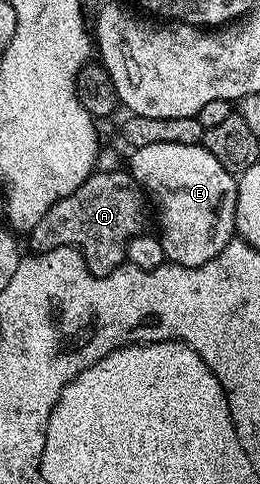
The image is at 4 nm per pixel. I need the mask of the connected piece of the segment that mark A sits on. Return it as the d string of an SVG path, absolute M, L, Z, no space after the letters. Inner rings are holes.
M95 171L73 195L62 197L29 230L32 250L47 253L62 245L77 251L87 270L95 277L107 277L127 260L127 244L144 232L149 201L130 172L101 173Z

